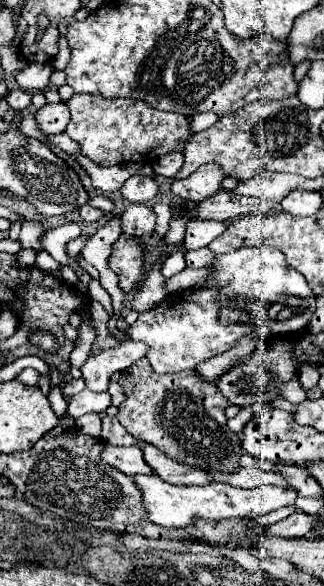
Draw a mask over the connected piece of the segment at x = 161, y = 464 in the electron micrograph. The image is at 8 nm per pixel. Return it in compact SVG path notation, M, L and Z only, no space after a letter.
M154 445L144 447L144 459L152 467L152 471L160 475L166 483L172 483L172 485L208 485L210 483L210 475L206 471L176 463L164 453L160 453L160 449L156 449Z

